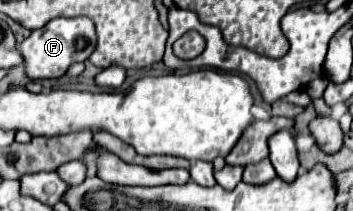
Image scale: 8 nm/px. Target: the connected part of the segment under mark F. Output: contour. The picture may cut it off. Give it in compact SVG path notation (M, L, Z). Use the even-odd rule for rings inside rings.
M87 16L75 18L55 18L39 30L33 30L29 38L19 44L19 52L25 58L27 76L33 80L41 78L61 78L71 64L85 62L97 46L95 26Z

